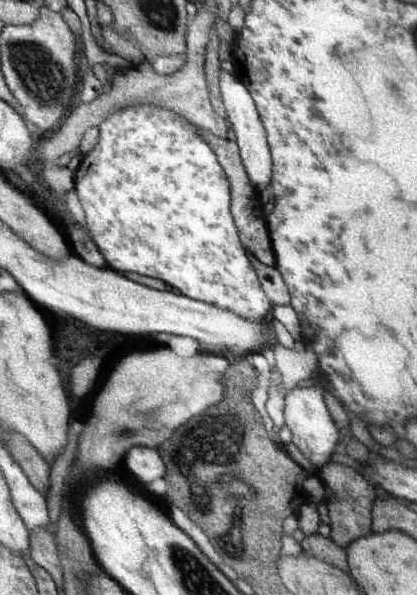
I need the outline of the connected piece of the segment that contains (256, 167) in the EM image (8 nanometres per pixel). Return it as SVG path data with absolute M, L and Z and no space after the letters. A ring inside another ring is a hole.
M220 69L220 93L227 113L227 121L236 135L236 144L240 148L242 163L245 164L249 174L250 183L255 188L263 191L270 183L272 175L272 161L270 161L270 149L266 143L266 130L264 121L260 121L252 93L248 93L246 84L239 80L234 72L226 72Z

